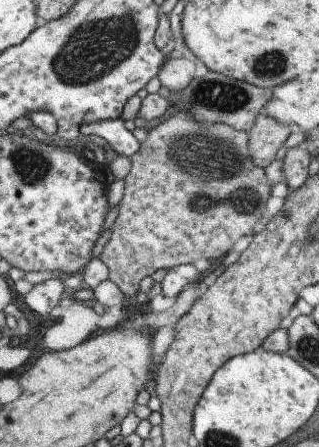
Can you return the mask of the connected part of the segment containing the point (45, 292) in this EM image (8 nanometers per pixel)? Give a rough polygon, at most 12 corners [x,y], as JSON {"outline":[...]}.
{"outline":[[64,277],[36,285],[26,305],[42,317],[60,307]]}

